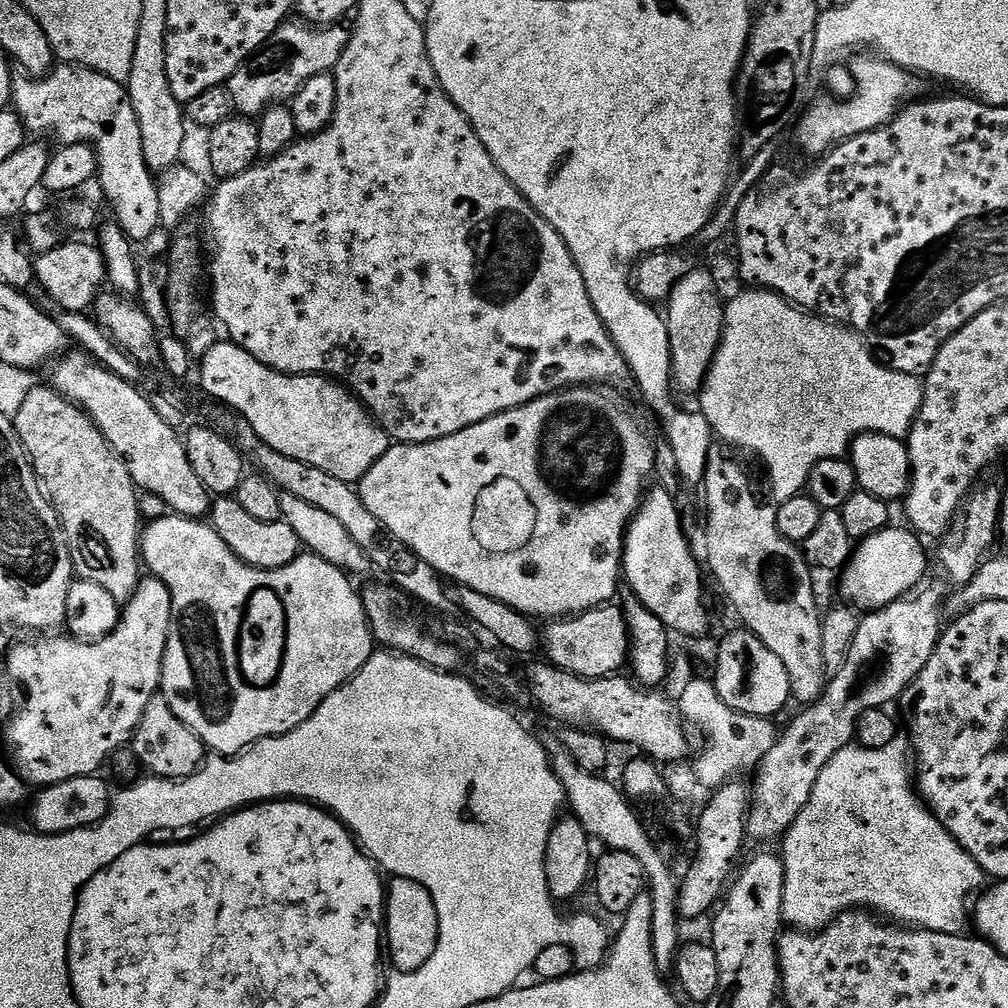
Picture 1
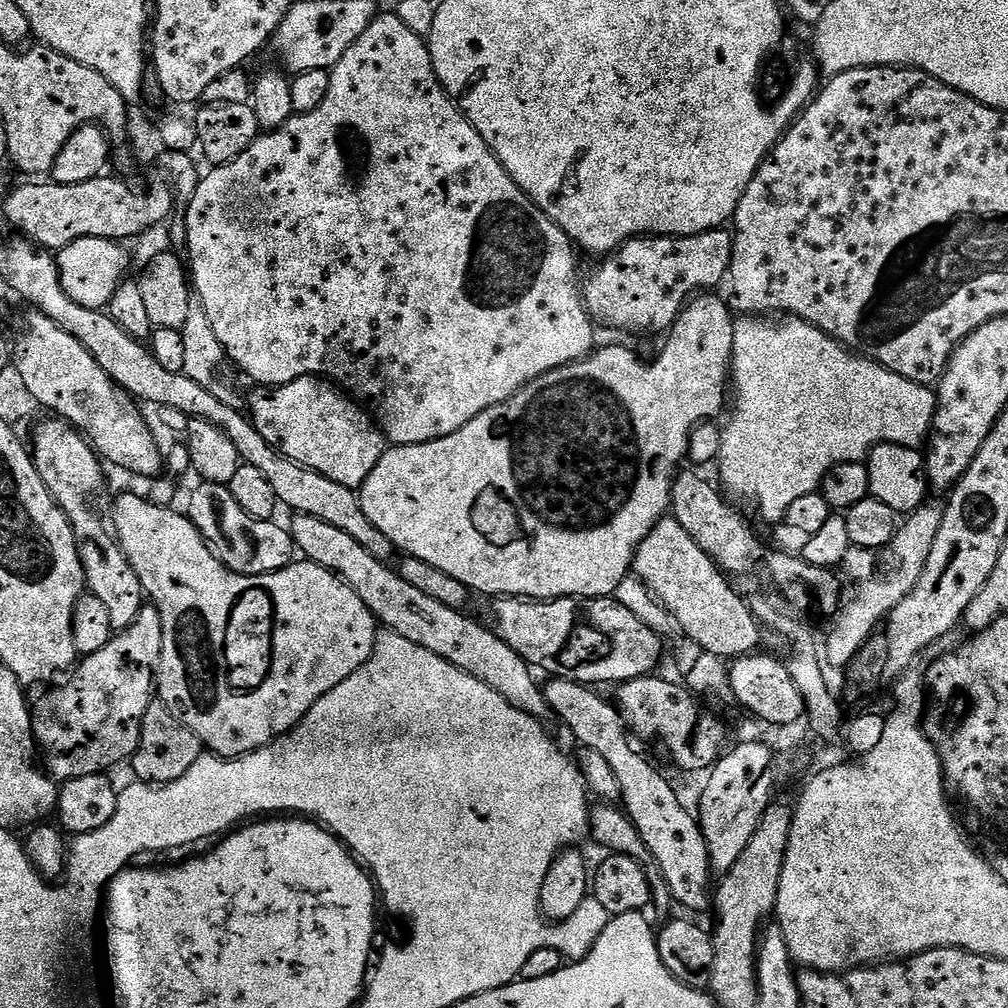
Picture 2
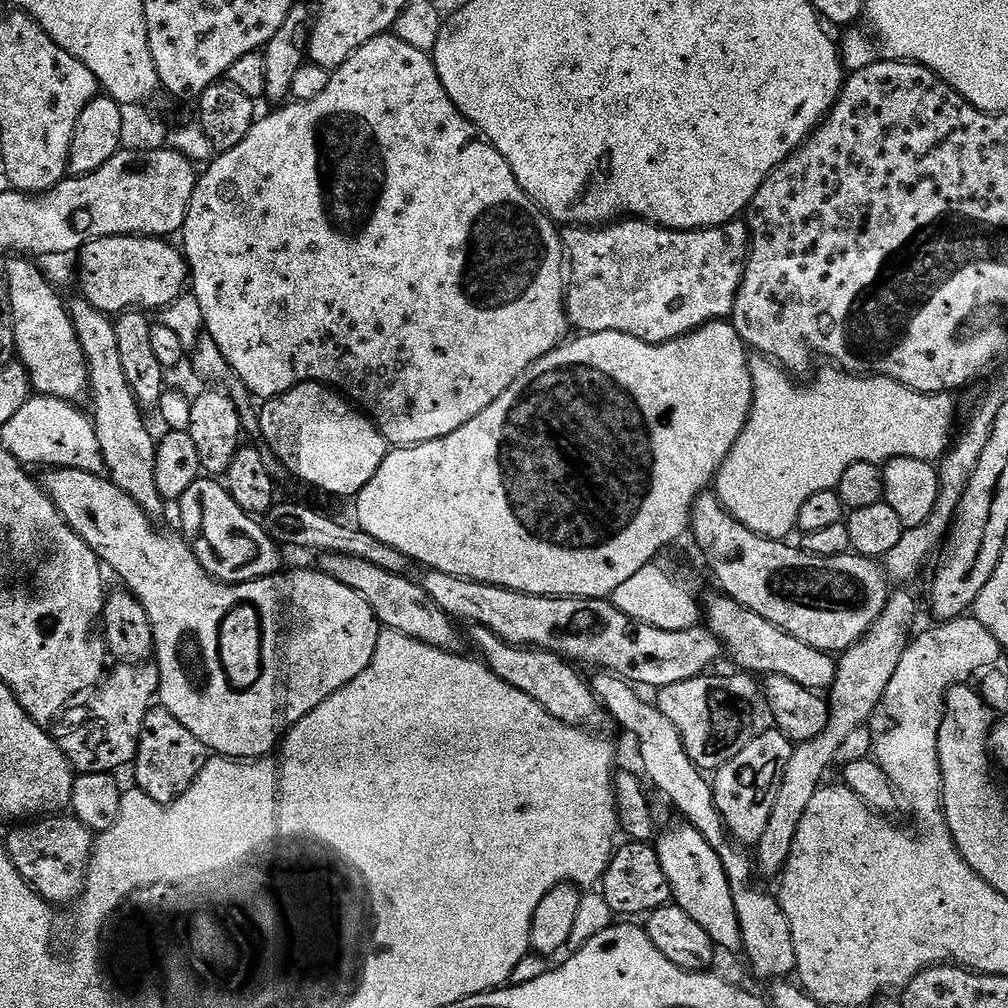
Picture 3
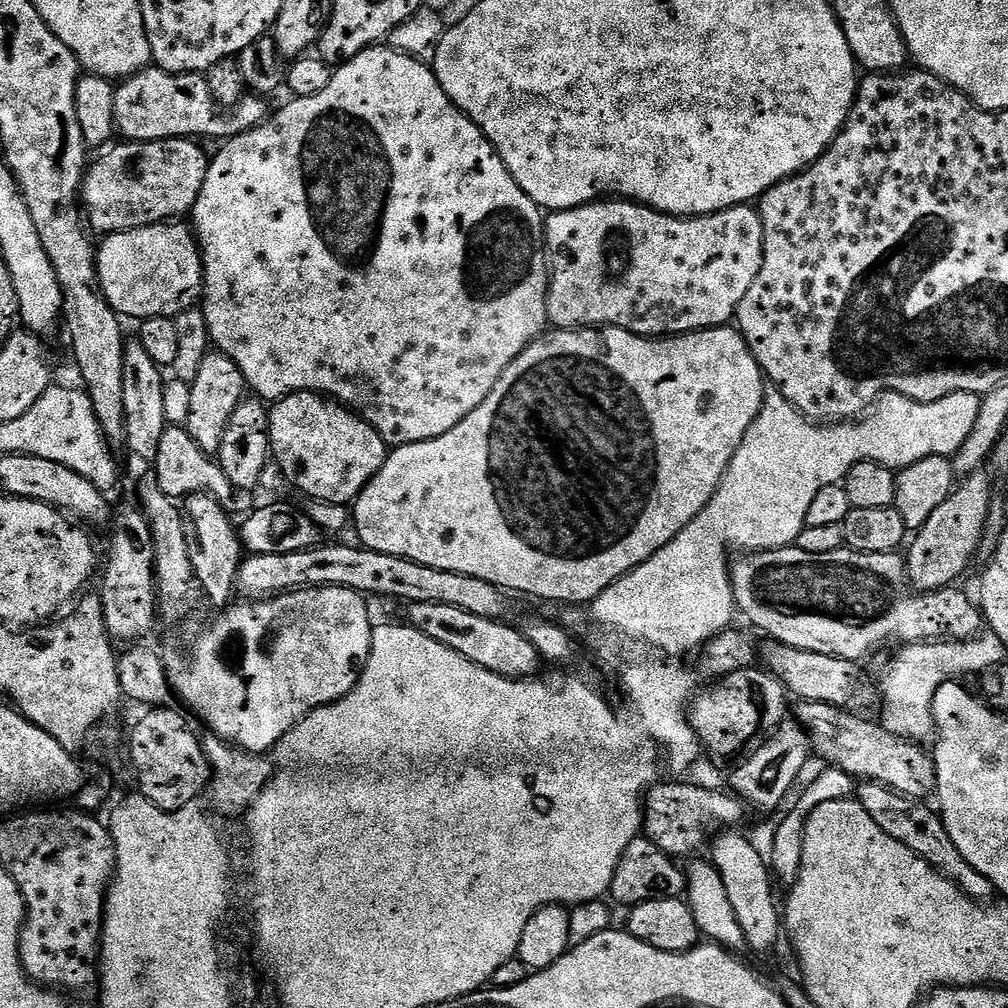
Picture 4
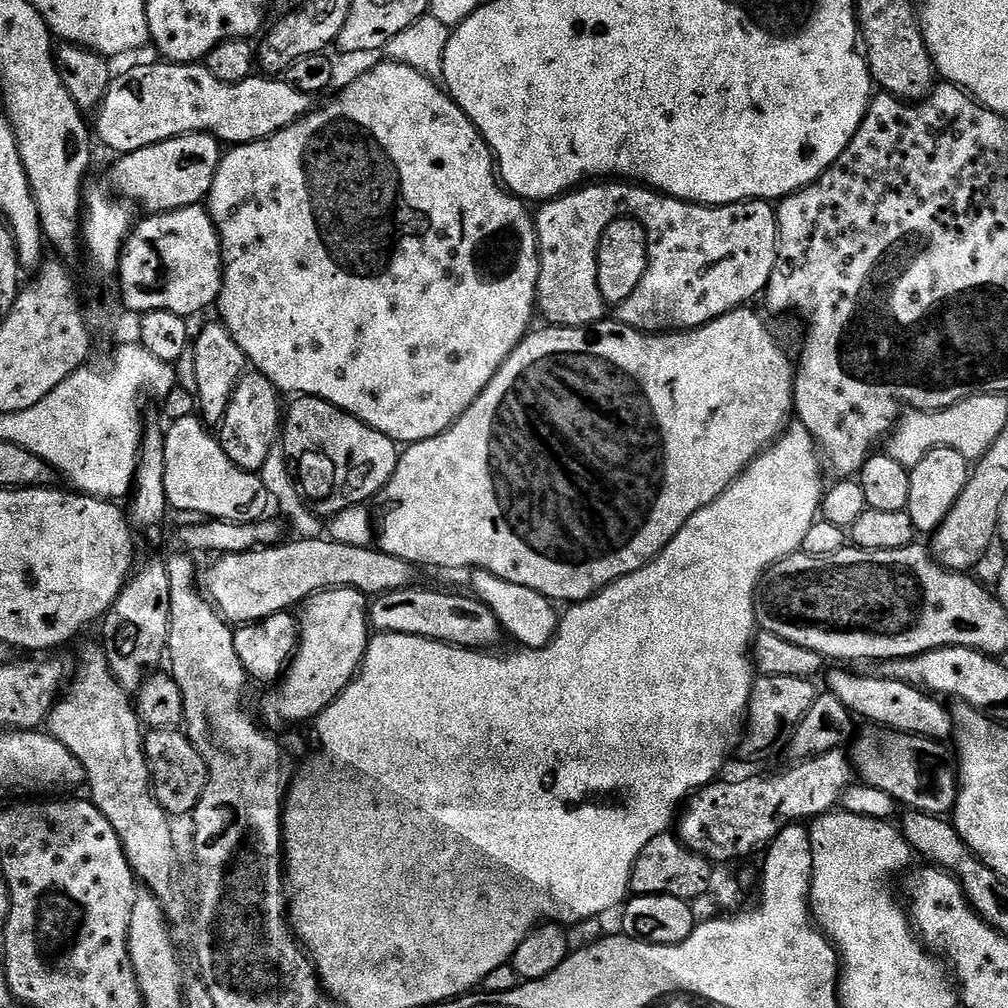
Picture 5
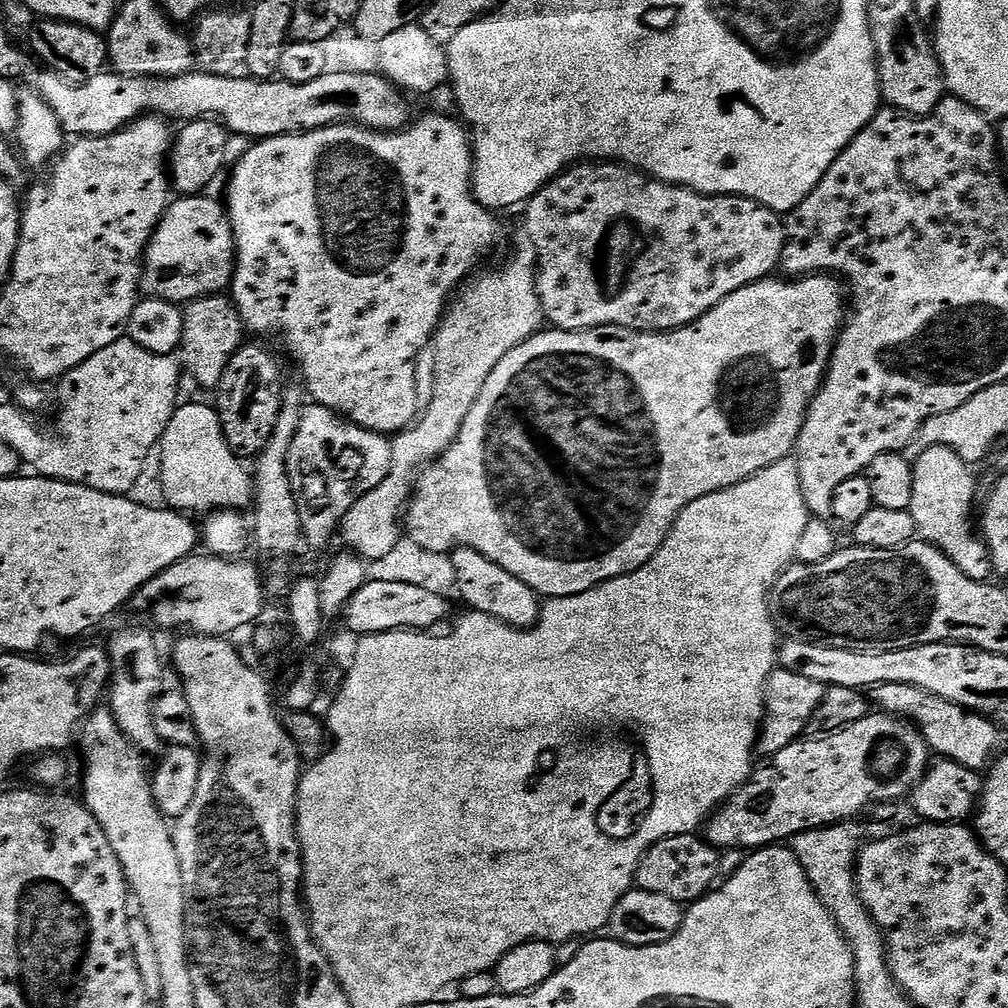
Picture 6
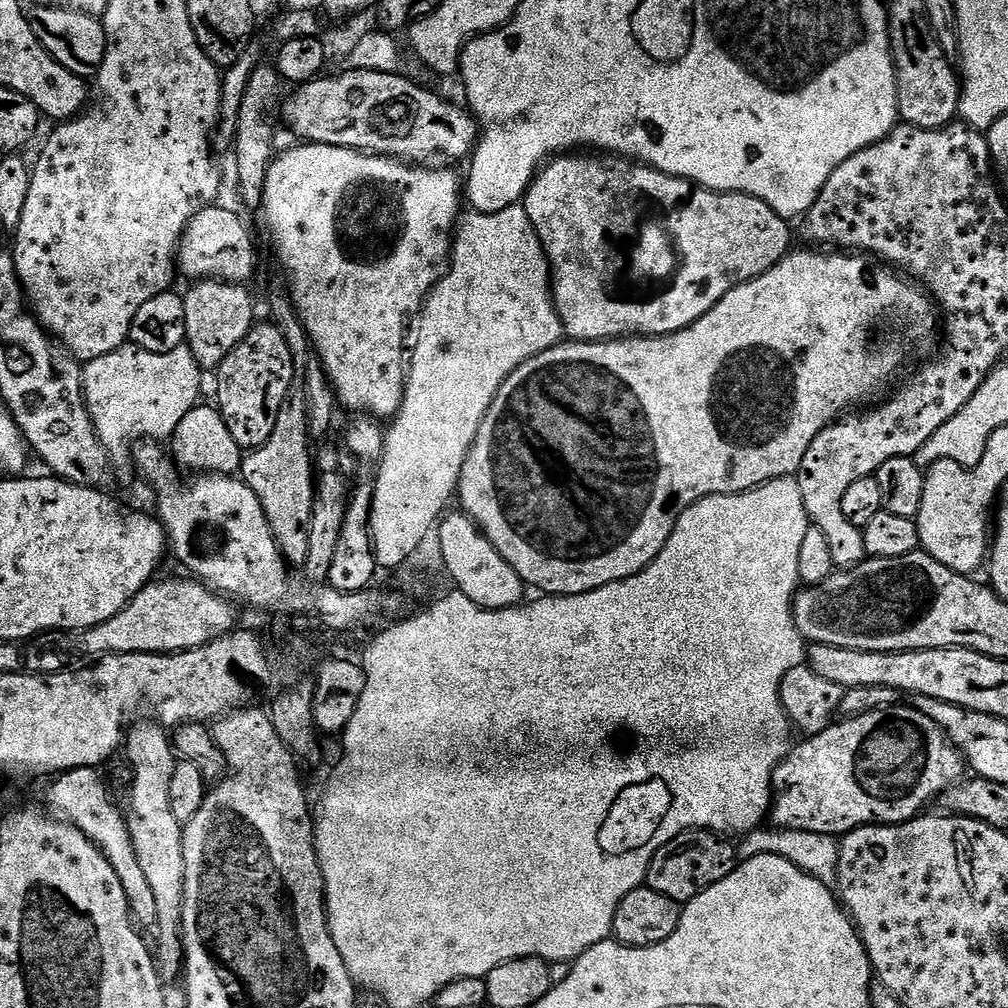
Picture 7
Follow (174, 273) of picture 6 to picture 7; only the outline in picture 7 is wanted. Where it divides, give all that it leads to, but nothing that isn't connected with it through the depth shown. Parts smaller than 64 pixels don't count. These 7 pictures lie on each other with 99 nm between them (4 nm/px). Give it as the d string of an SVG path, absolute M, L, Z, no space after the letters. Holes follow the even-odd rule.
M220 207L202 209L186 226L180 246L176 249L179 275L189 276L192 282L219 278L228 284L247 285L248 279L256 272L256 244L252 241L252 232L238 213Z

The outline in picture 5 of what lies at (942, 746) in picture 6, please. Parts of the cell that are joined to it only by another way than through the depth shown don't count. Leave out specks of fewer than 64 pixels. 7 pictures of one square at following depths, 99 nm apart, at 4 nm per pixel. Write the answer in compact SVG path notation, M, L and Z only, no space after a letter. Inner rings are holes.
M832 672L828 676L827 691L838 697L845 704L853 717L873 720L881 724L881 729L889 732L904 732L908 736L926 736L941 742L947 741L953 735L952 713L947 707L939 704L941 701L935 695L929 694L923 687L909 684L906 680L892 680L888 676L873 674L873 676L859 676L856 672Z

